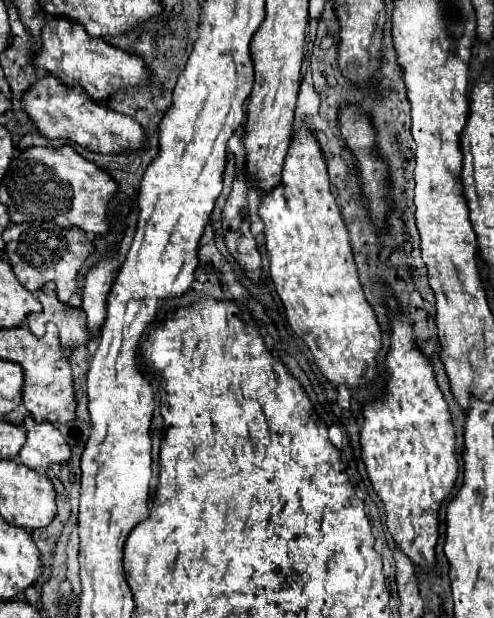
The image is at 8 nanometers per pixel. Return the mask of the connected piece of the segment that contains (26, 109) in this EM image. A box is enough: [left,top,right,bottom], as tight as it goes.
[19,77,143,153]

